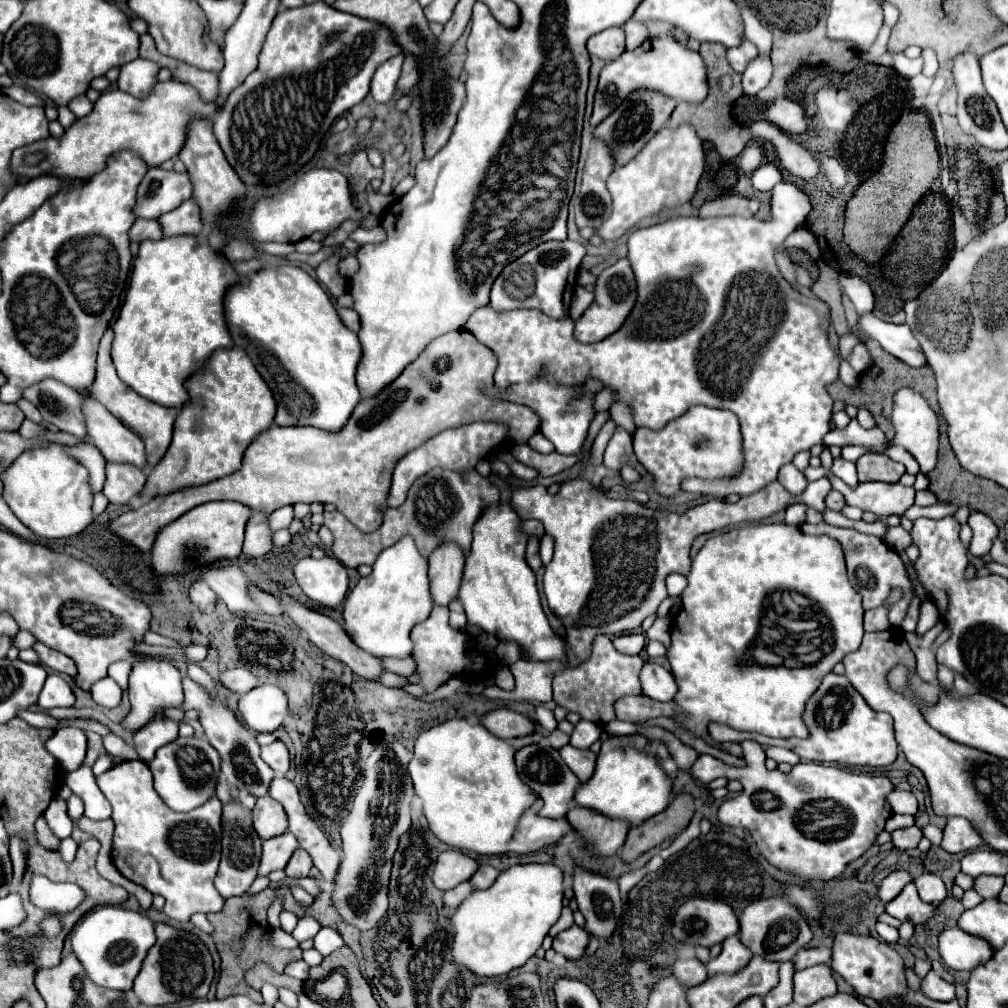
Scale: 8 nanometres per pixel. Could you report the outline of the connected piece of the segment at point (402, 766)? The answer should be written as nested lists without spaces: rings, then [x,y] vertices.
[[[378,745],[362,765],[364,783],[354,795],[352,809],[342,821],[342,865],[332,887],[332,901],[344,921],[368,931],[388,911],[388,877],[398,837],[410,829],[410,801],[414,785],[408,775],[412,753],[400,745]]]

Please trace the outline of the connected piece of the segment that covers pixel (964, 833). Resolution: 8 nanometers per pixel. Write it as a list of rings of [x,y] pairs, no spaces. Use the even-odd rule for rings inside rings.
[[[950,817],[948,825],[944,829],[942,849],[948,853],[960,853],[960,851],[972,851],[982,845],[980,833],[972,829],[972,823],[964,817]]]

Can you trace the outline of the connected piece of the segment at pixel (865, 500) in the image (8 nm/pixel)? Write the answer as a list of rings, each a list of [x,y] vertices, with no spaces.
[[[828,474],[832,487],[840,491],[846,499],[846,505],[858,507],[862,511],[870,511],[878,517],[904,515],[914,505],[914,489],[904,487],[900,483],[858,483],[856,487],[848,487],[842,479]]]

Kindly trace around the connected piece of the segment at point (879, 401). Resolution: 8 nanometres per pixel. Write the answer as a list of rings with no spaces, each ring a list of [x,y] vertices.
[[[868,341],[866,347],[868,347],[868,351],[870,351],[870,355],[872,355],[872,367],[860,377],[860,385],[858,385],[856,389],[846,387],[842,381],[832,383],[832,385],[828,387],[828,393],[832,395],[832,399],[834,399],[834,395],[858,395],[858,401],[868,407],[868,411],[870,411],[870,413],[874,415],[874,419],[876,419],[876,425],[884,431],[884,435],[886,435],[888,439],[894,435],[894,427],[892,427],[892,423],[890,423],[890,415],[892,415],[892,395],[894,395],[898,389],[902,389],[902,387],[912,387],[914,391],[918,391],[922,397],[928,399],[928,403],[932,405],[934,411],[940,411],[938,399],[936,399],[936,379],[934,379],[934,371],[932,371],[928,365],[924,365],[924,367],[920,367],[920,369],[912,369],[910,365],[904,365],[900,359],[892,357],[890,353],[886,353],[876,341]]]

